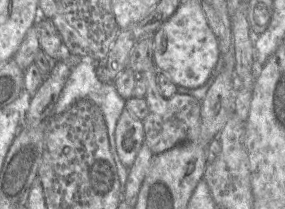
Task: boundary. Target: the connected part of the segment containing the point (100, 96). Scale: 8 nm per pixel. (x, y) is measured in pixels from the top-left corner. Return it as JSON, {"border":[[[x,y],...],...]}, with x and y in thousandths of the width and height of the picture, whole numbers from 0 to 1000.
{"border":[[[249,278],[256,282],[256,321],[249,325],[239,378],[228,397],[218,440],[186,512],[186,550],[207,550],[232,531],[249,502],[281,474],[312,474],[340,498],[368,569],[368,589],[379,617],[382,684],[393,742],[411,785],[411,818],[421,856],[421,876],[432,895],[442,876],[453,804],[439,799],[421,770],[407,722],[404,617],[414,569],[439,522],[439,488],[446,474],[428,469],[411,440],[396,392],[358,397],[337,364],[337,321],[344,301],[319,278]]]}

